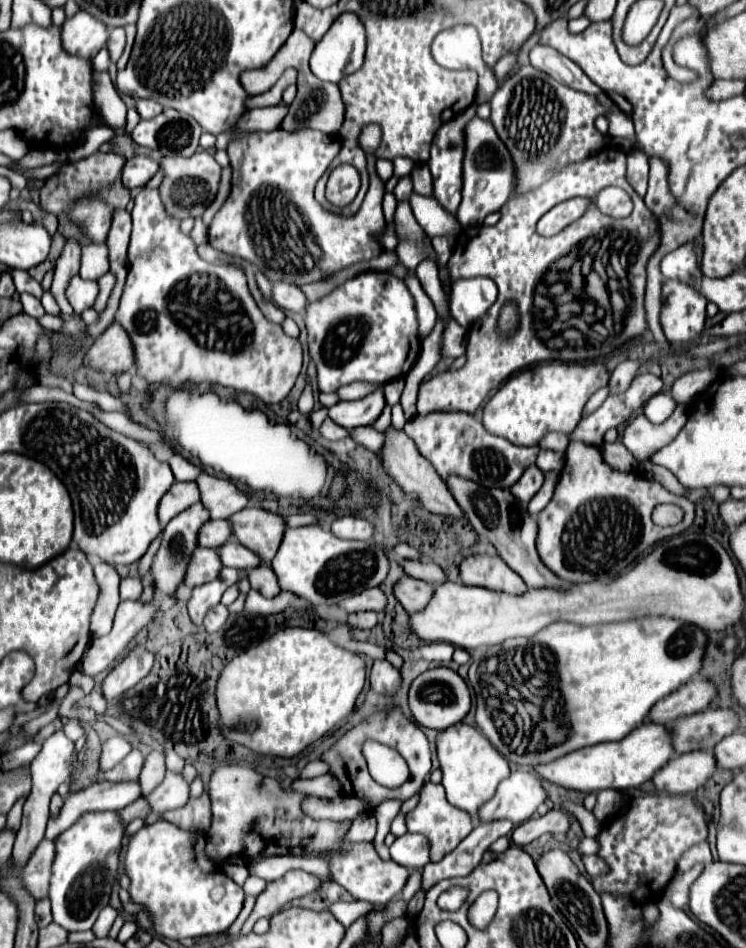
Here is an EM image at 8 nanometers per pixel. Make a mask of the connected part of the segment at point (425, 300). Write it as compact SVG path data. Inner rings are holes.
M405 275L405 285L411 291L415 301L415 311L417 311L417 321L419 321L419 337L425 339L433 331L433 327L437 323L435 307L431 299L423 291L415 275Z

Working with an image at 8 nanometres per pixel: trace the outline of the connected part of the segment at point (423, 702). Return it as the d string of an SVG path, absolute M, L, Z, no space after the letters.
M435 667L435 669L423 671L419 677L413 679L409 687L409 709L421 727L443 731L463 721L463 717L471 709L471 695L469 695L467 683L453 669Z

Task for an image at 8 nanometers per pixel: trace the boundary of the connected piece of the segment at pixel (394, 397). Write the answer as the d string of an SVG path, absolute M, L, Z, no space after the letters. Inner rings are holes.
M395 379L395 381L389 381L387 385L383 385L385 389L385 399L389 405L395 405L399 403L399 397L403 393L403 379Z

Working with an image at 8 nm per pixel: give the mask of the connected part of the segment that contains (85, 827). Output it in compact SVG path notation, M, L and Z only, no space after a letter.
M117 811L83 813L75 825L55 839L57 855L51 877L53 921L67 931L87 931L93 927L101 907L109 903L109 893L119 875L119 851L123 841L123 821Z

